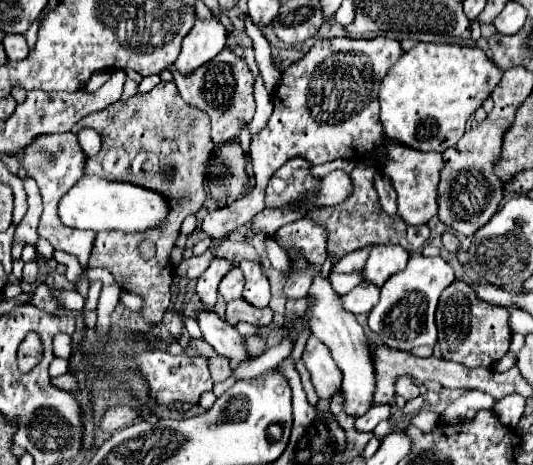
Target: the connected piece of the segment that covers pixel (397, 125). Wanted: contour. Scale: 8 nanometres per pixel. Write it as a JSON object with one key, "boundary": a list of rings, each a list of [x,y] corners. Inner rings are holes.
{"boundary":[[[419,42],[405,52],[381,82],[381,124],[387,138],[395,138],[421,152],[445,152],[455,146],[465,126],[501,82],[503,70],[481,48],[459,44]]]}

